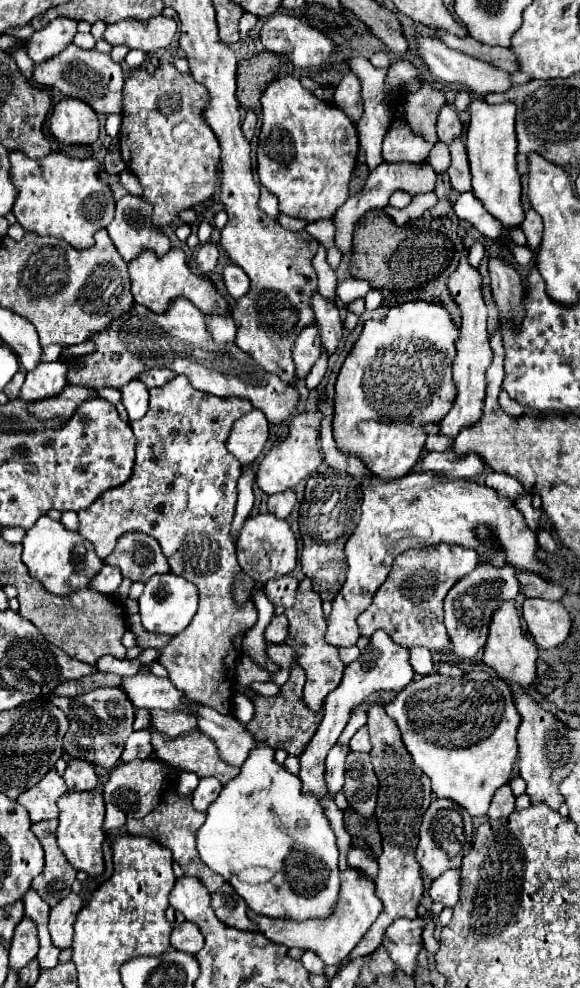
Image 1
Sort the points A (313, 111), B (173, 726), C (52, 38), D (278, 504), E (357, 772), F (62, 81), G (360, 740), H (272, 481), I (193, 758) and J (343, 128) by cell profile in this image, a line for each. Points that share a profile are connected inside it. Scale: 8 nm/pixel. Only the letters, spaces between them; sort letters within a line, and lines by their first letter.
A J
B
C
D
E
F
G
H
I

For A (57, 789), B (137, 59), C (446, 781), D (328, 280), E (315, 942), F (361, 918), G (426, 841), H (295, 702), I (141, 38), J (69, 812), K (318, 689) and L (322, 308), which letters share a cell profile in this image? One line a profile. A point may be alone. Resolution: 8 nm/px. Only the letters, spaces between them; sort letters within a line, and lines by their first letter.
A
B
C
D
E F
G
H
I
J
K
L

